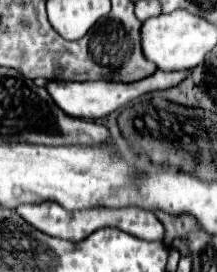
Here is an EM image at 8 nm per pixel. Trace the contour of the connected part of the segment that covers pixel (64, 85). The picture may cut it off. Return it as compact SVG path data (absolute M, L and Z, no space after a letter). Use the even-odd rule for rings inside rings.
M157 69L153 75L135 81L135 83L109 83L109 81L85 81L85 83L77 83L77 81L51 81L47 83L47 91L53 97L53 101L69 115L73 117L81 117L81 119L99 119L99 117L107 117L109 113L127 107L133 99L151 93L151 91L159 91L159 89L171 89L177 87L177 83L185 81L189 77L193 69L185 69L185 71L161 71Z

